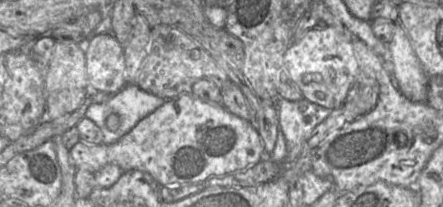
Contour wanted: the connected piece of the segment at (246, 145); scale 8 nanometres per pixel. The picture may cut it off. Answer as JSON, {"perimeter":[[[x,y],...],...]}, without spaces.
{"perimeter":[[[182,94],[165,100],[159,108],[142,118],[115,143],[96,145],[80,141],[69,149],[69,154],[77,168],[96,172],[105,165],[115,164],[122,171],[138,170],[149,174],[161,186],[201,183],[209,177],[243,170],[262,159],[268,159],[262,139],[249,121],[192,94]]]}

